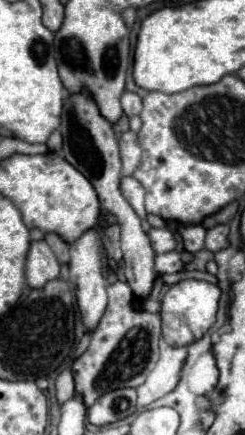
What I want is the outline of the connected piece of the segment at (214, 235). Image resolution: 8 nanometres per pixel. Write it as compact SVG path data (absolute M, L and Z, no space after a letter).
M216 224L210 230L206 230L206 248L210 252L218 252L226 248L226 238L228 238L228 224Z

